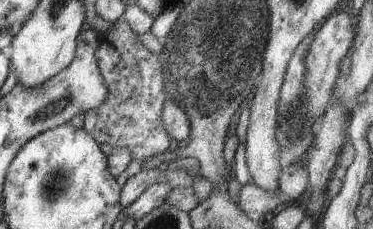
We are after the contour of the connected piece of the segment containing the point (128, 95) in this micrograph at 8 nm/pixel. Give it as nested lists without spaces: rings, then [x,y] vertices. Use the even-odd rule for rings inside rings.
[[[120,18],[113,22],[111,31],[98,33],[99,51],[96,53],[99,69],[106,84],[107,101],[99,109],[85,113],[85,129],[99,145],[105,143],[112,148],[129,149],[133,160],[145,161],[172,149],[175,144],[162,121],[165,107],[165,81],[163,81],[163,58],[160,53],[151,53],[137,39],[129,23]]]

